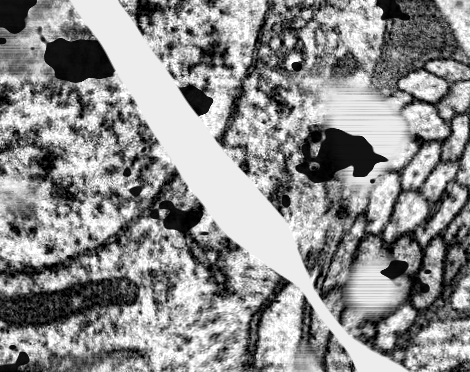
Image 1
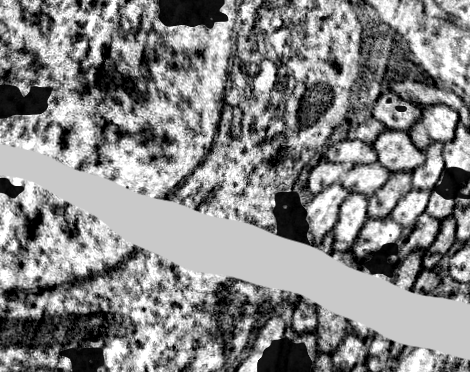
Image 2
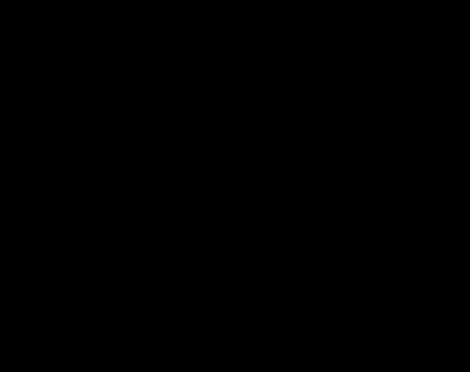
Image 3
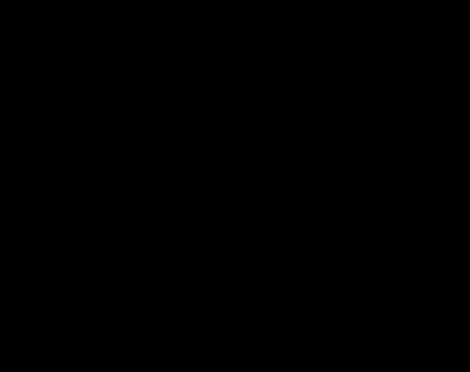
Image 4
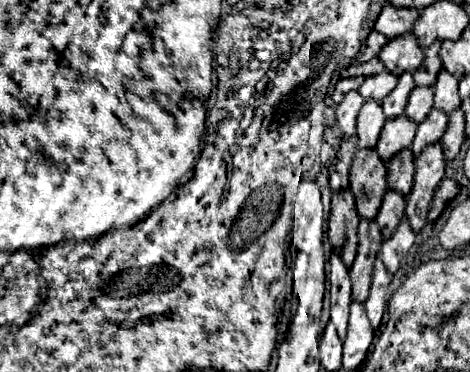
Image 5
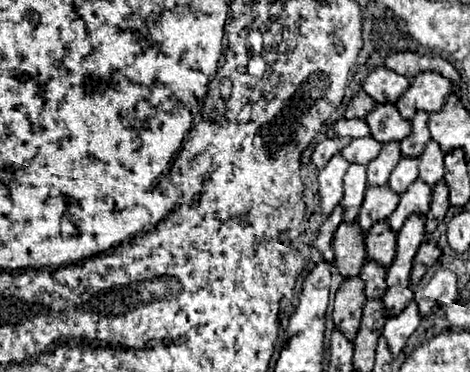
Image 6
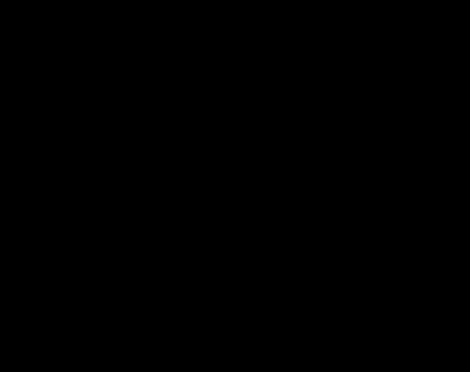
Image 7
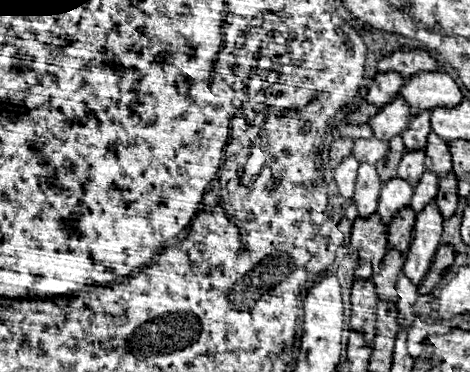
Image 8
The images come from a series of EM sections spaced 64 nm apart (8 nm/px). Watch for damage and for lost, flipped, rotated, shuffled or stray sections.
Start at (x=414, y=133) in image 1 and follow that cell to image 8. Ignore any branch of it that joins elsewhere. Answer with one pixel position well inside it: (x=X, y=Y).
(x=392, y=121)

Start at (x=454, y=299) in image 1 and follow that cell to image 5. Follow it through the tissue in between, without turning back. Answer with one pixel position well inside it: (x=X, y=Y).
(x=464, y=223)

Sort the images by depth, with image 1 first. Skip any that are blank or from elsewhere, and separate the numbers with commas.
1, 2, 6, 5, 8

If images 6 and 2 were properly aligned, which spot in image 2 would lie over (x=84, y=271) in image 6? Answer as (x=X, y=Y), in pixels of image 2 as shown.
(x=50, y=299)

